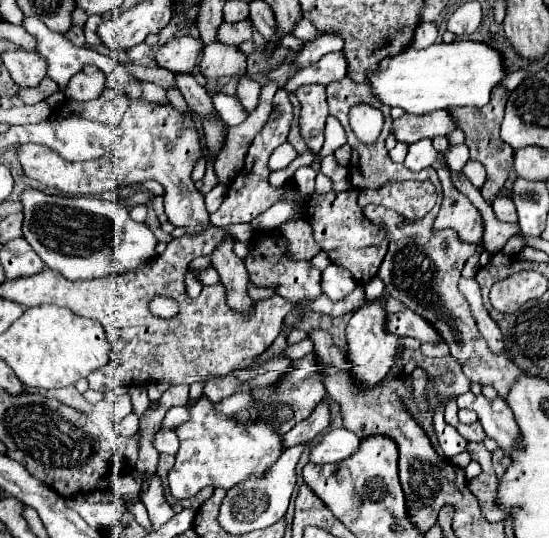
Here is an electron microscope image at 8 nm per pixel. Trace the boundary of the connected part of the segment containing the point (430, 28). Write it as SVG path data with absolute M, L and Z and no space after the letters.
M421 22L415 31L411 46L423 49L434 44L438 36L438 28L434 23Z

